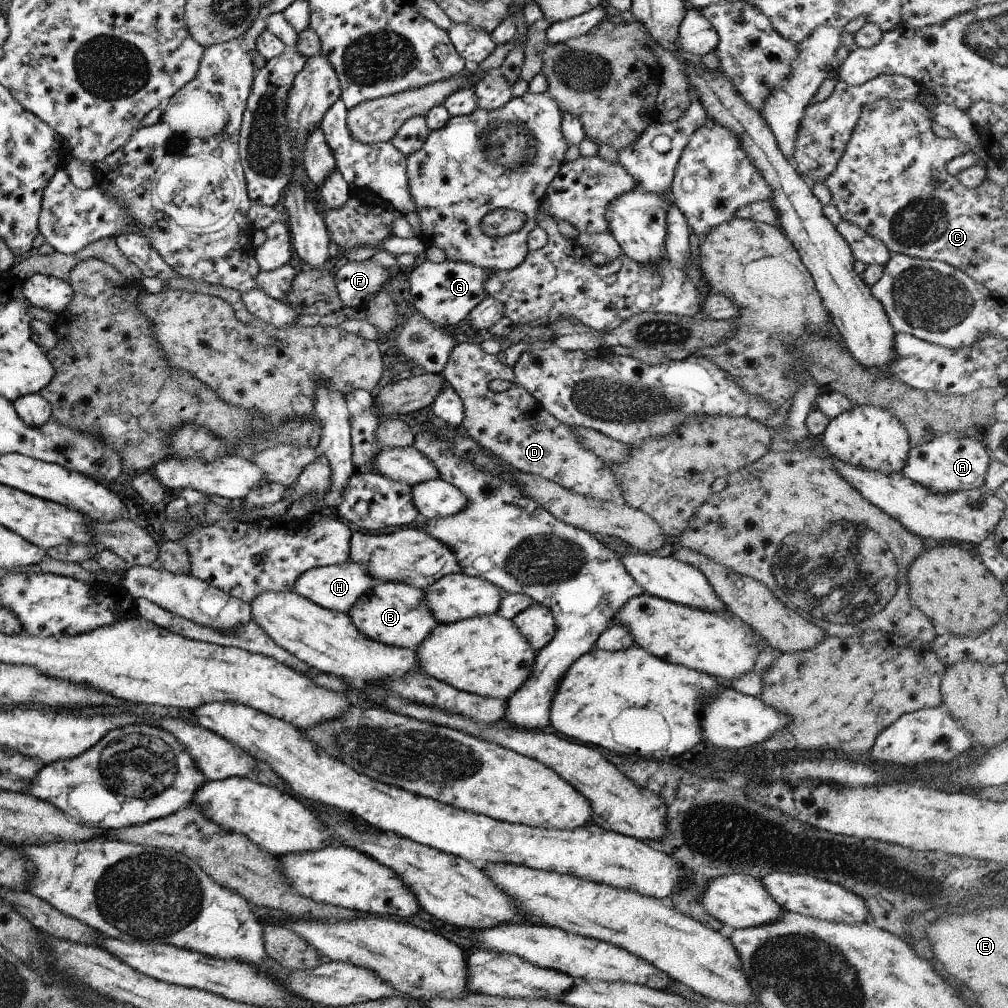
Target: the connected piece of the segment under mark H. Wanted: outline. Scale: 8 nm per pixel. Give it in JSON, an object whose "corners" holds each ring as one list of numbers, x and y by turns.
{"corners":[[348,560,338,565,327,567,316,567,307,570,297,578,294,591,300,596,315,602,328,610,348,613,352,605,360,598,366,596,367,592,374,588,381,580,371,577,364,565,353,563]]}

